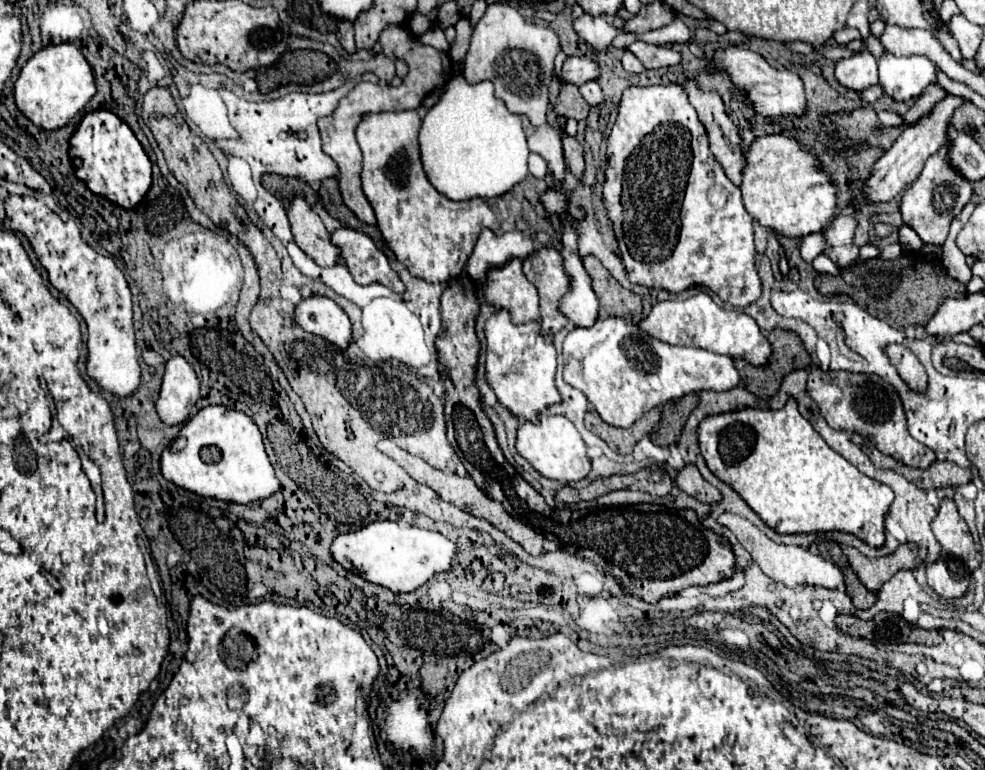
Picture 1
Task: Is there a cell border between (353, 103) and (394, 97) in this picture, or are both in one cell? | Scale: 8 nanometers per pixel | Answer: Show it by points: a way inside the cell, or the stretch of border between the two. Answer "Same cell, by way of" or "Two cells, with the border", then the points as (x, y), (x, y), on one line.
Same cell, by way of (373, 102)

